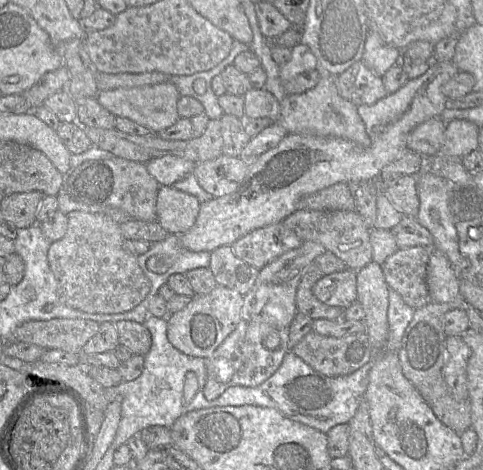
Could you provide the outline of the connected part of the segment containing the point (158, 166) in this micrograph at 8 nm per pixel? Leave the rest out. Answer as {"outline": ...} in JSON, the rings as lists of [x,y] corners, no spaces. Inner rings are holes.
{"outline":[[[163,156],[154,158],[145,165],[160,186],[172,186],[191,175],[196,163],[181,157]]]}

